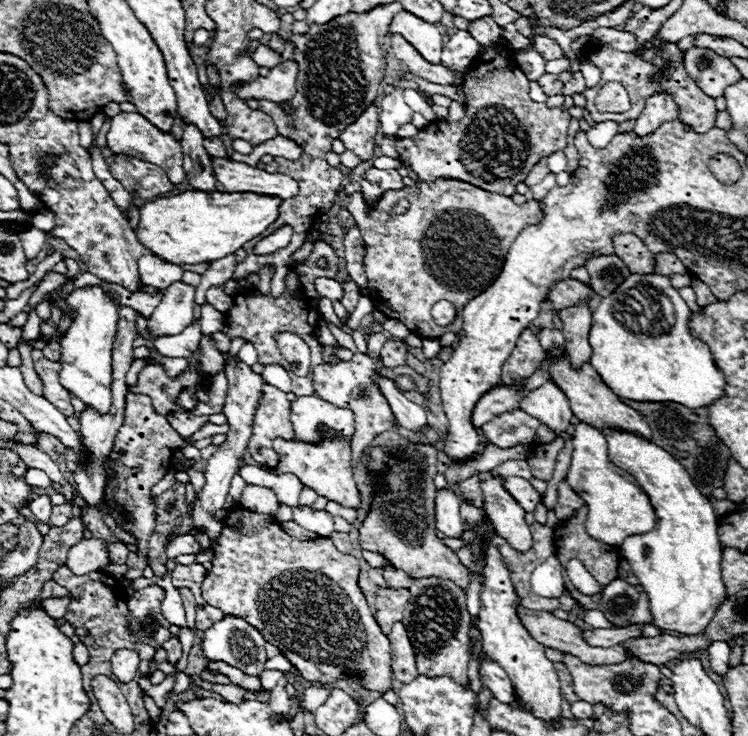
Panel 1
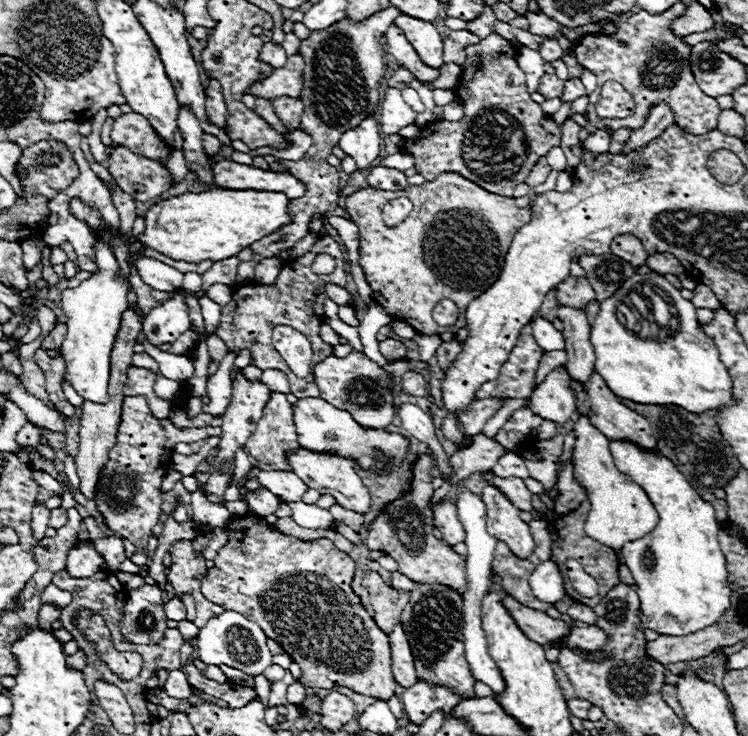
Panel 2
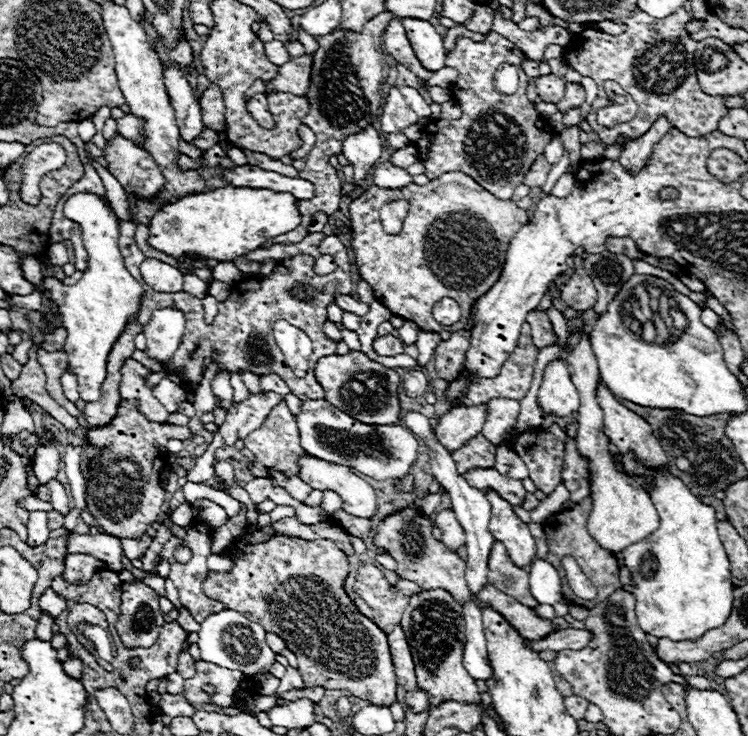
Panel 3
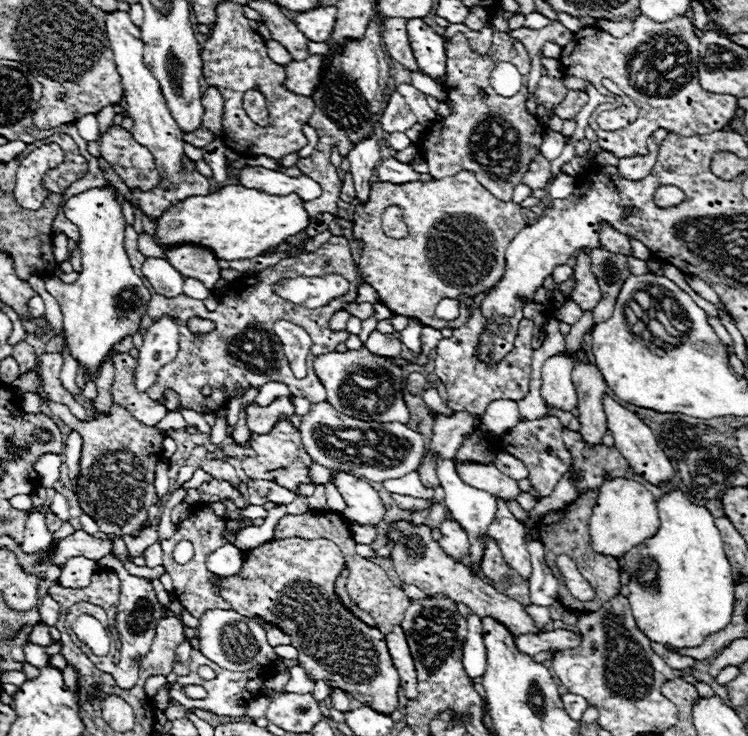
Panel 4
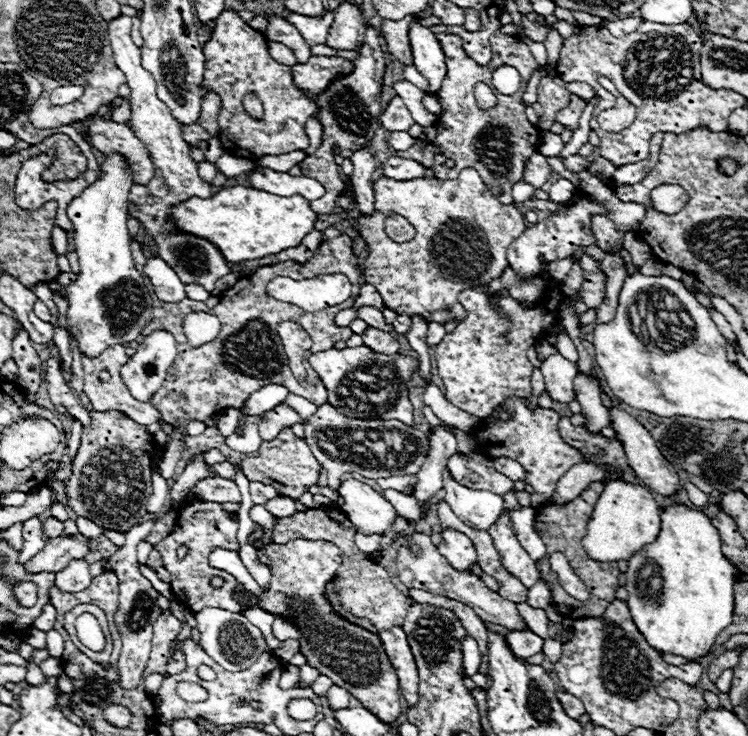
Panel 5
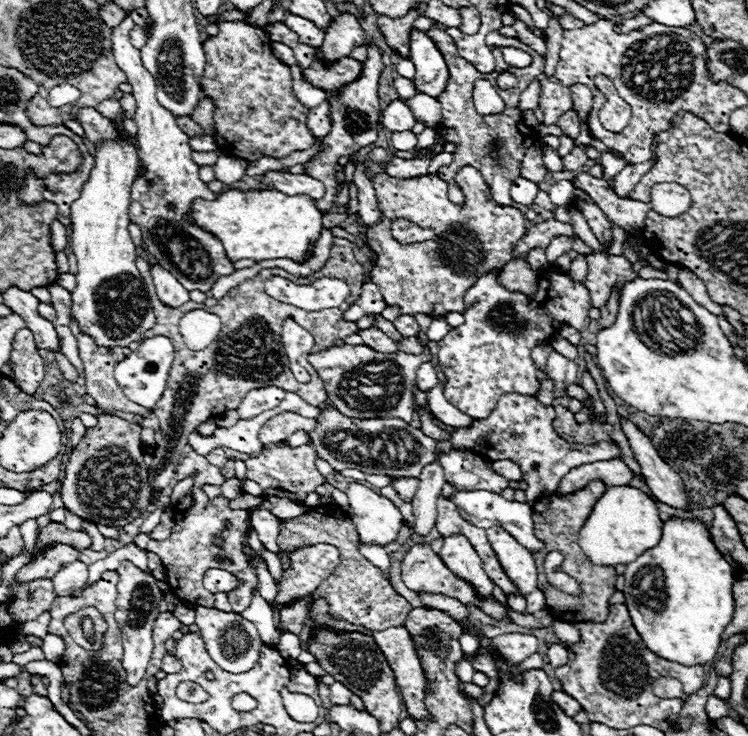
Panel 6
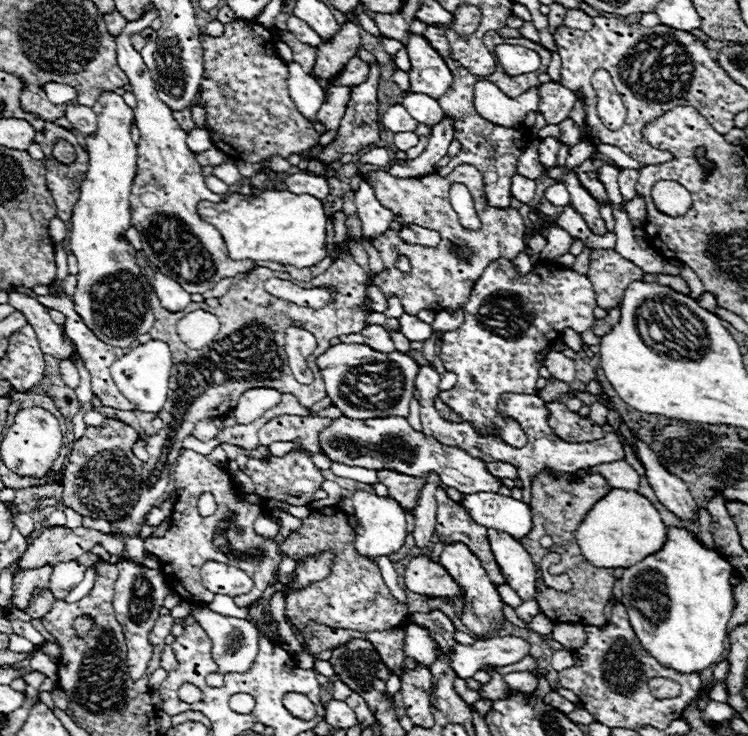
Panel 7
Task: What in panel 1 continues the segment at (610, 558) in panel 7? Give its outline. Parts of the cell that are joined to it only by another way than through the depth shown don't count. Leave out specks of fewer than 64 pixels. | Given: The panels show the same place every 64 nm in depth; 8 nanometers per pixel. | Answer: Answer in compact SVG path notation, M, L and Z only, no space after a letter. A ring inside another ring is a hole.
M578 304L560 310L560 318L564 322L562 334L566 340L566 352L574 366L580 366L582 362L590 362L590 344L588 344L588 332L592 326L592 310L588 304ZM580 422L574 428L572 444L574 444L574 454L566 480L572 486L572 490L576 490L578 496L582 496L588 508L586 532L596 540L602 540L612 546L620 546L626 536L652 530L656 524L654 508L646 492L636 484L636 480L628 472L624 472L622 468L610 462L606 450L606 438L596 428Z

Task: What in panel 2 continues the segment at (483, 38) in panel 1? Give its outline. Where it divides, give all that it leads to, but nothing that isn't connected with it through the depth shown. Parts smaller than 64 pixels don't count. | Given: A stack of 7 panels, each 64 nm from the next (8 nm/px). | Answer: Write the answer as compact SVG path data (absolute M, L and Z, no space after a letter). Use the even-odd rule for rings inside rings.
M488 6L488 8L484 10L484 16L478 16L476 20L468 22L466 30L472 32L472 34L476 34L478 38L486 38L486 36L490 36L490 34L494 32L494 22L496 22L496 16L494 16L492 8Z

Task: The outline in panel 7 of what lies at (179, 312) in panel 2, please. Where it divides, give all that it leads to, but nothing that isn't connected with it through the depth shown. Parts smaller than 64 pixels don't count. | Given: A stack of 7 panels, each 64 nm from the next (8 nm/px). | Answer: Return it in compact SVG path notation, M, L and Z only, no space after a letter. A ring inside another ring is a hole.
M150 340L146 344L140 344L138 348L124 354L116 364L112 364L112 378L116 380L116 386L120 392L136 404L142 412L158 412L164 404L164 398L168 394L168 378L172 368L172 352L170 346L162 340Z

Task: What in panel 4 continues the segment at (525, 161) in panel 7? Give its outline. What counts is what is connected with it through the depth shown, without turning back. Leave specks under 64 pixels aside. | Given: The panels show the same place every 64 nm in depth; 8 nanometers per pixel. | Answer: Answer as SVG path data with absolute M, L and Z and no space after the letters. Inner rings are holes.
M540 154L528 166L528 172L524 176L524 184L530 186L532 190L544 190L548 178L550 178L550 162Z

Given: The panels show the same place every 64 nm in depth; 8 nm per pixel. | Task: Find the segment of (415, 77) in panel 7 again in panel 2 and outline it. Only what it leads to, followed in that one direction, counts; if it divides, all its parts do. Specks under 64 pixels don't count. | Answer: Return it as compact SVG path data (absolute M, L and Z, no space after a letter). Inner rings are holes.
M400 14L394 20L394 26L398 26L408 42L416 48L418 56L432 68L440 68L442 62L442 36L438 34L436 26L432 22L424 22L406 14Z

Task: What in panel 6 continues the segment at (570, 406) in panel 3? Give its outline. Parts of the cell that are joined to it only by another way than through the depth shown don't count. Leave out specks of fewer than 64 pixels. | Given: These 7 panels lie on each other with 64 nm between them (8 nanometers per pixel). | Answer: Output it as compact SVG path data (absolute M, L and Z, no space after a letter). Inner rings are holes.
M552 352L548 356L548 362L546 362L546 368L544 368L544 374L548 380L554 382L554 396L556 398L564 398L566 396L566 388L570 384L576 382L578 378L578 368L572 360L564 358L562 354L558 352Z

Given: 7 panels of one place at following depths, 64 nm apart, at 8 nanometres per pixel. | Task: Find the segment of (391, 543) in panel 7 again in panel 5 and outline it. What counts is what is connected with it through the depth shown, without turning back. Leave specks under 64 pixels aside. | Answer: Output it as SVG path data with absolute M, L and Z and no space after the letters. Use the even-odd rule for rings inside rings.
M348 478L340 484L340 496L346 502L344 514L364 534L382 534L396 518L394 506L356 478Z

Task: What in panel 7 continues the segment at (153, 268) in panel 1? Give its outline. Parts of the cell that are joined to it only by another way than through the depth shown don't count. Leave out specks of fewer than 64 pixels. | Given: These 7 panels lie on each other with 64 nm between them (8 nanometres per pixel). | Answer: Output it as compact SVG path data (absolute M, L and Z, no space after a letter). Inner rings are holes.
M154 272L154 290L158 294L158 300L164 308L168 308L170 312L178 312L180 308L186 308L192 300L190 294L170 276L162 274L162 272Z

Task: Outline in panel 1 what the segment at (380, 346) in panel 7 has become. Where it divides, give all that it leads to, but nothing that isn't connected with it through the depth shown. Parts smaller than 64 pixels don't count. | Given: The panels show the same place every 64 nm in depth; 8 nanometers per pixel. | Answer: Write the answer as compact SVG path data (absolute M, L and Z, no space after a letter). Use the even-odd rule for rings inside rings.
M388 340L386 344L384 344L384 348L380 350L380 356L382 356L382 362L388 366L388 368L396 368L396 366L402 366L402 364L406 364L406 352L408 352L408 348L406 348L406 344L404 342L392 342L392 340Z

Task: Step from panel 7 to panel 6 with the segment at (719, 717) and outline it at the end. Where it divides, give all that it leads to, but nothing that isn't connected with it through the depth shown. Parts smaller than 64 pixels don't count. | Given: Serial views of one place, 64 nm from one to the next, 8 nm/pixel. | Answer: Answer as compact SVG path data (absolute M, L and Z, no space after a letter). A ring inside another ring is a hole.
M712 694L712 696L708 698L708 702L706 702L706 712L708 712L708 716L710 716L710 718L724 716L724 714L728 714L728 706Z

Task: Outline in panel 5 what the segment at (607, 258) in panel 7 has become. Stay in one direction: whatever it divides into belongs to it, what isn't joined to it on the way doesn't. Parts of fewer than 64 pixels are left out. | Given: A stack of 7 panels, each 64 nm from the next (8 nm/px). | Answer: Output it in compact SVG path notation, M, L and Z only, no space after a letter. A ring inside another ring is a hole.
M582 254L578 258L578 264L584 272L584 282L578 290L578 296L588 308L596 308L604 300L604 276L598 272L598 262L594 262L588 254Z

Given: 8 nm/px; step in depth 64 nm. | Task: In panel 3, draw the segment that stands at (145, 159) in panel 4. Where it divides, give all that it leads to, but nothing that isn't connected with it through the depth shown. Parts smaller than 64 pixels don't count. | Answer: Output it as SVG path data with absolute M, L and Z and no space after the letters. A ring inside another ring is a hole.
M114 136L106 144L104 158L110 174L114 174L122 188L138 200L156 196L166 184L154 158L122 136Z

